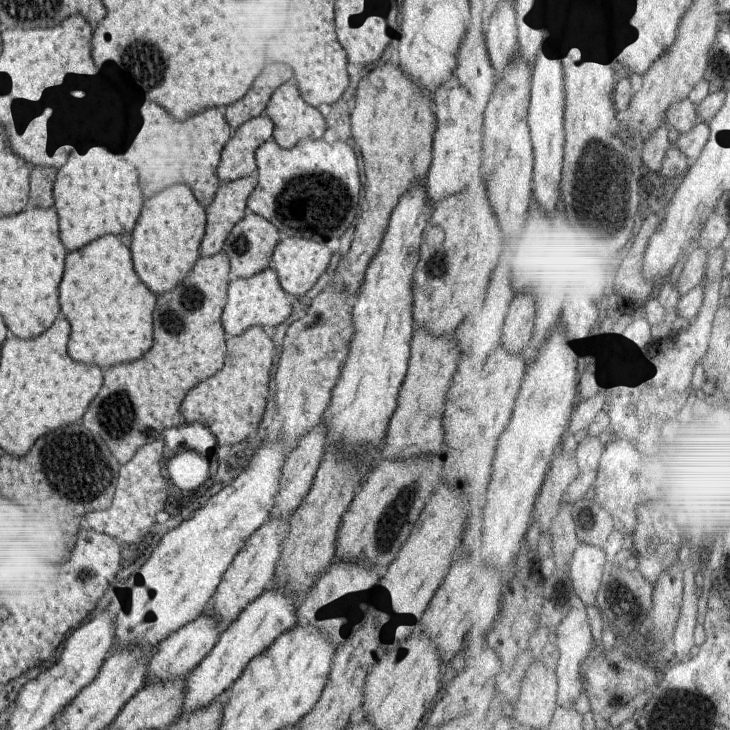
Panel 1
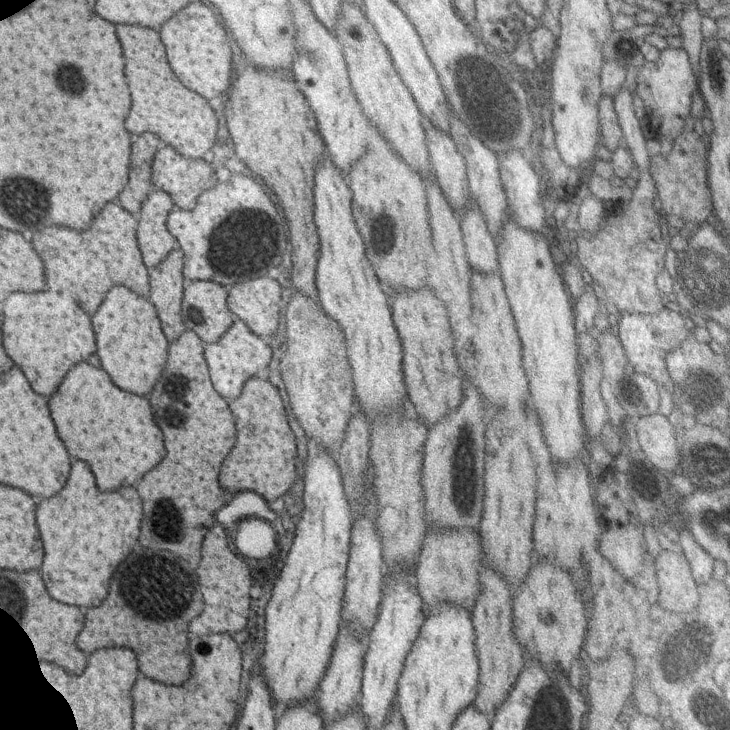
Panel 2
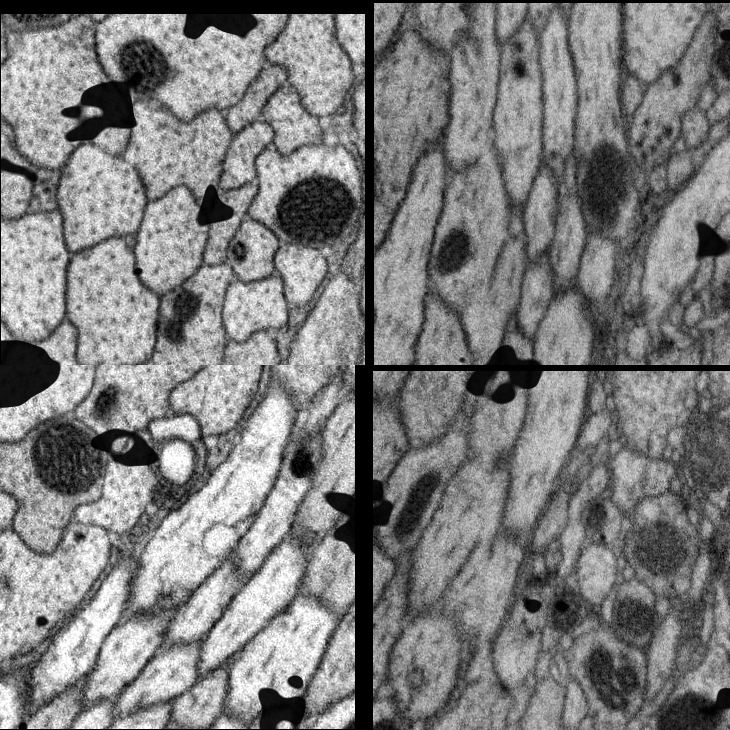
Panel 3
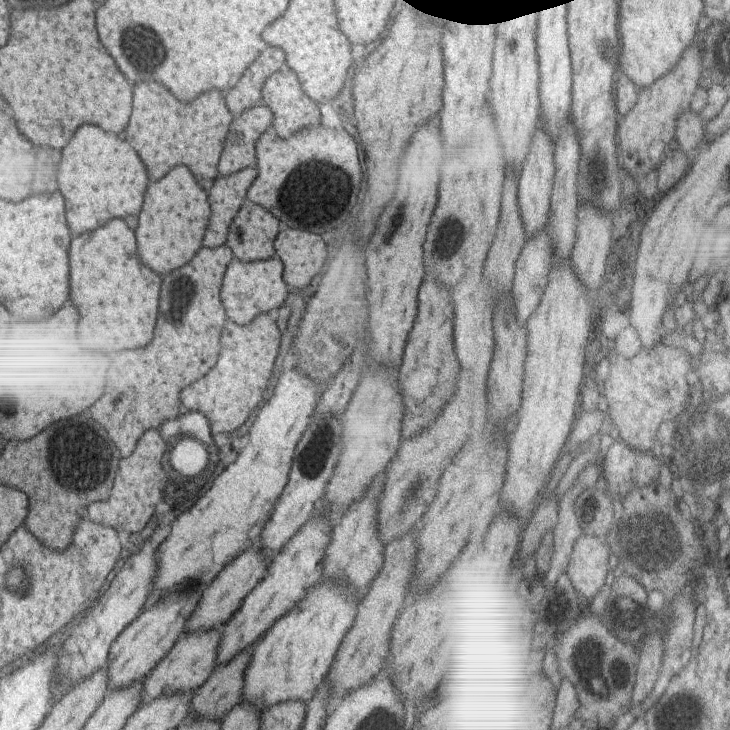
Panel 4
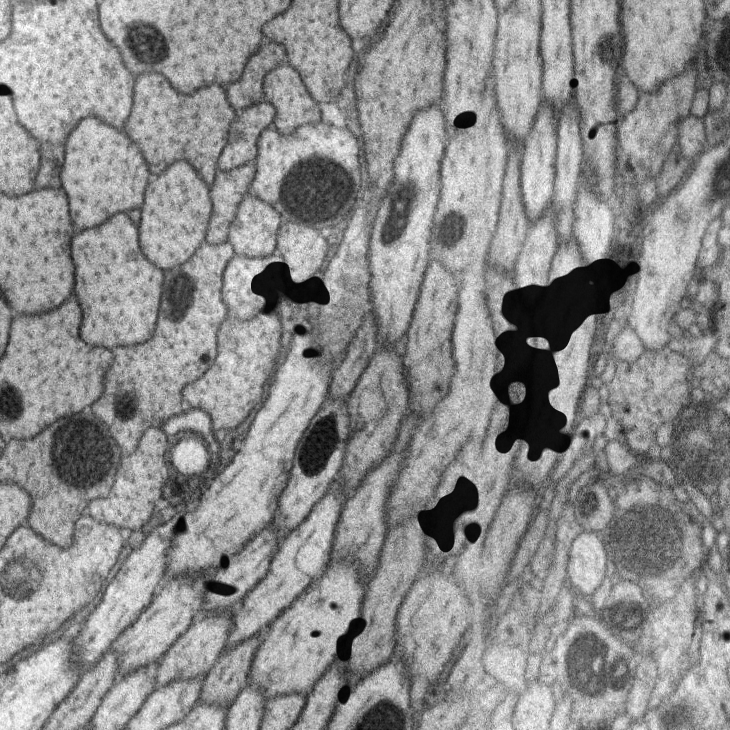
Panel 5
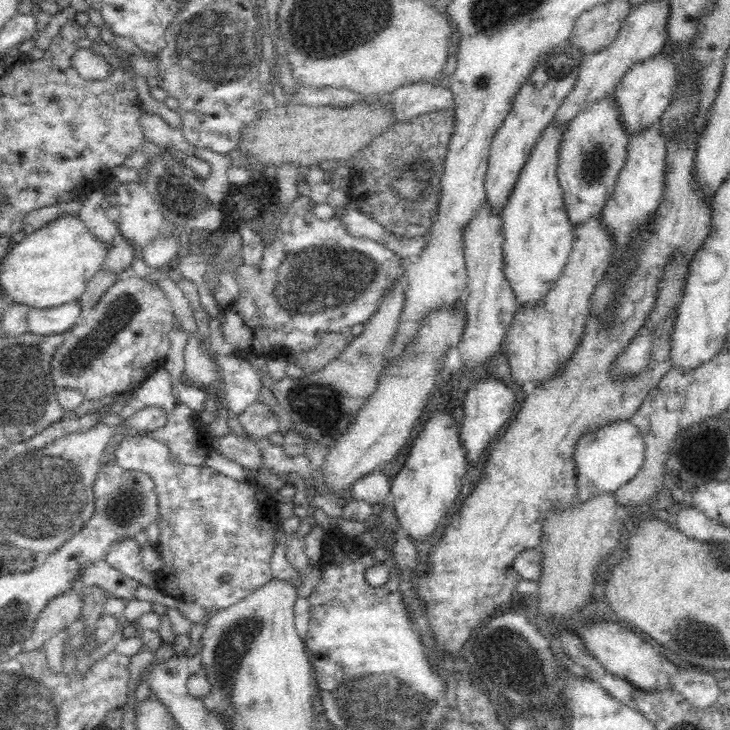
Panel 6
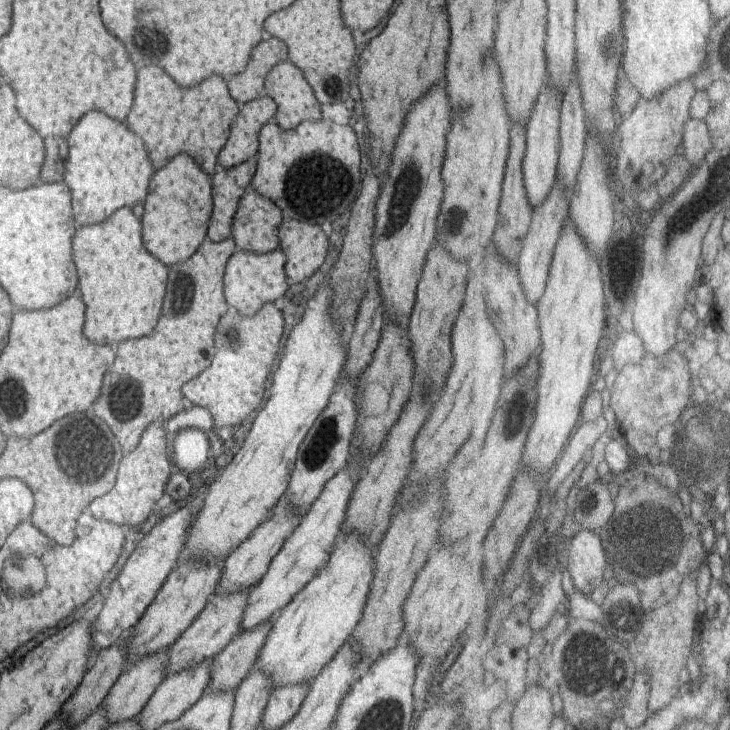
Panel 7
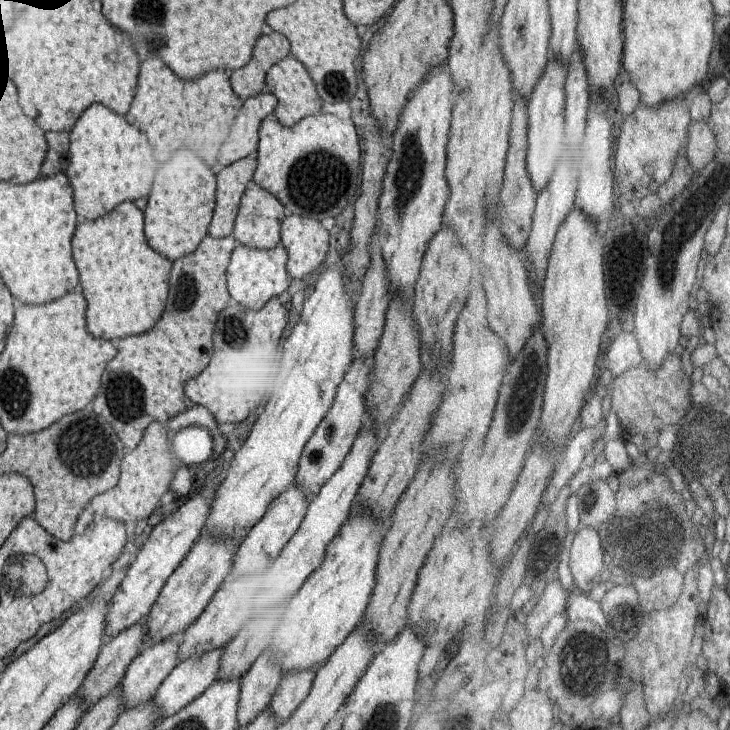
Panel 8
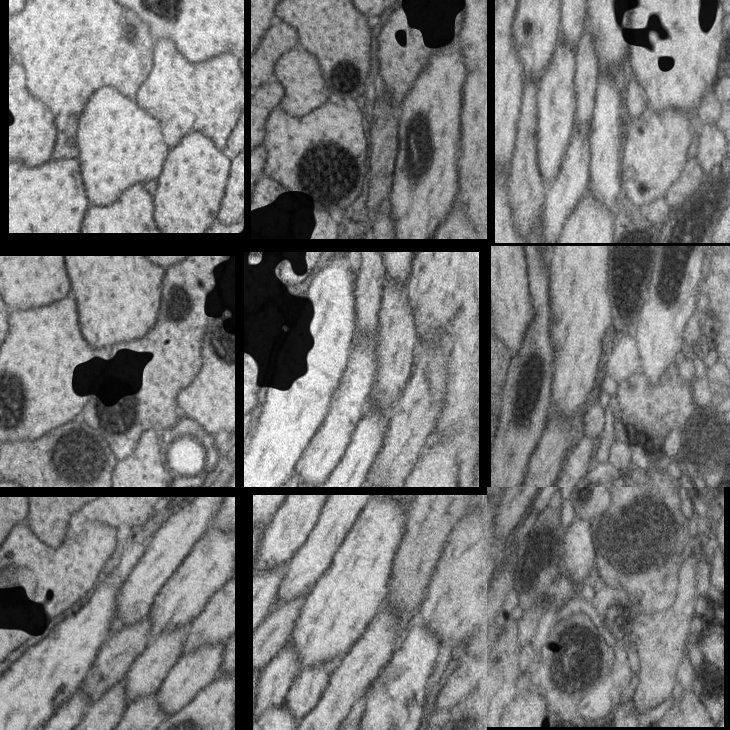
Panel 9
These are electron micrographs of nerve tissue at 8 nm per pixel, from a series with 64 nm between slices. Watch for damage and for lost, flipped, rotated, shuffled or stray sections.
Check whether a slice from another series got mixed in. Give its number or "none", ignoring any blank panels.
6

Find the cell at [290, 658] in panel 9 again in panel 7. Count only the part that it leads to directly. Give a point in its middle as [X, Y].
[251, 696]

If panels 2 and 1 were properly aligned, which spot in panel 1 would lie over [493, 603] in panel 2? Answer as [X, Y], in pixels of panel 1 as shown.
[366, 635]

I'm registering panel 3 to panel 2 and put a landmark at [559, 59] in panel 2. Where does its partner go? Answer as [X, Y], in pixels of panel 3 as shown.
[688, 189]

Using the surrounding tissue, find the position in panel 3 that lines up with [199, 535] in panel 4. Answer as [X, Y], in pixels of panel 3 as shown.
[188, 533]

